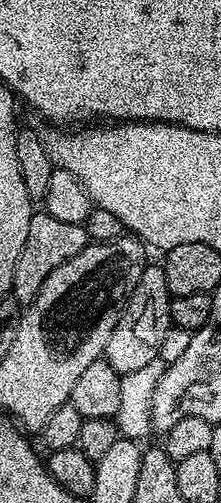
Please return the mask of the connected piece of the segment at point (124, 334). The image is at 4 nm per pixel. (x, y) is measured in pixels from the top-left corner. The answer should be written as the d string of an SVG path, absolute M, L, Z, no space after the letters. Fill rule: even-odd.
M145 264L142 279L138 279L134 291L129 295L128 302L125 303L114 327L114 335L110 335L104 348L103 360L108 361L116 373L123 375L130 371L138 371L143 365L150 363L150 359L159 357L162 339L166 331L173 328L170 319L172 299L173 295L168 289L163 268L159 264Z

